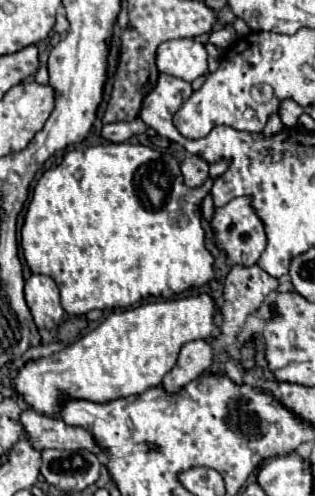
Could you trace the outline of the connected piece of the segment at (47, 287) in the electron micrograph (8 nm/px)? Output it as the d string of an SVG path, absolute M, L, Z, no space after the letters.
M32 275L26 281L24 295L38 329L54 329L60 323L60 317L64 317L64 309L60 309L58 285L50 277Z

